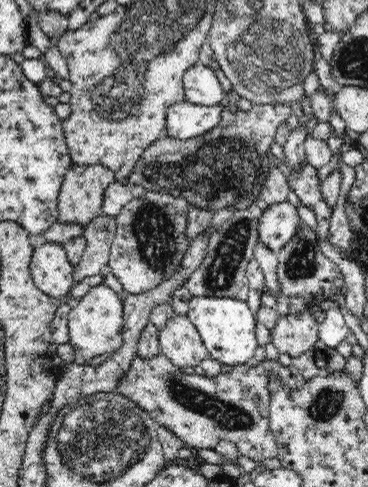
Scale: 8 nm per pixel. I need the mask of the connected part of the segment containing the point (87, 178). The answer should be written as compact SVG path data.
M71 164L60 188L58 222L60 224L77 224L85 228L91 223L91 220L105 215L103 195L107 186L115 181L115 173L103 165L81 166Z

